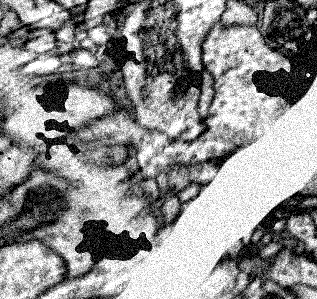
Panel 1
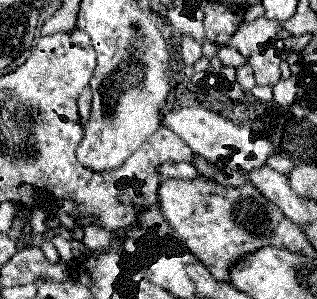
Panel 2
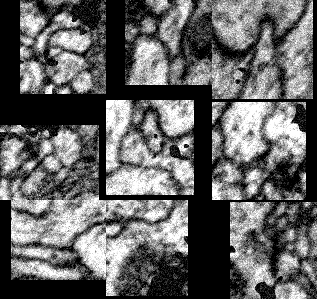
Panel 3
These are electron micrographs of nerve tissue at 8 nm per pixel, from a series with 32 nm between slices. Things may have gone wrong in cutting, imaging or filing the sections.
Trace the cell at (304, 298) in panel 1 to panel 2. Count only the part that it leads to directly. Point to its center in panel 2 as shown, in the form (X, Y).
(18, 297)

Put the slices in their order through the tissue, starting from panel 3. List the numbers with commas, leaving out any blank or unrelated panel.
3, 2, 1

